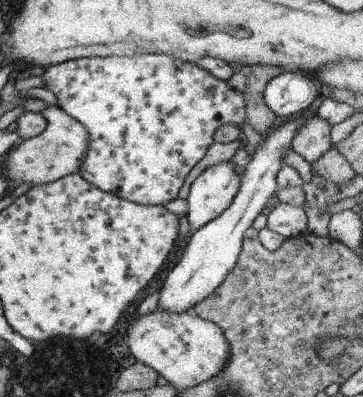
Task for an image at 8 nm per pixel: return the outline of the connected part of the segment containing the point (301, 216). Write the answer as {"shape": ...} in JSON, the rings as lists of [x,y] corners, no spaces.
{"shape":[[[278,203],[267,215],[266,228],[287,238],[307,232],[306,211],[300,206]]]}

